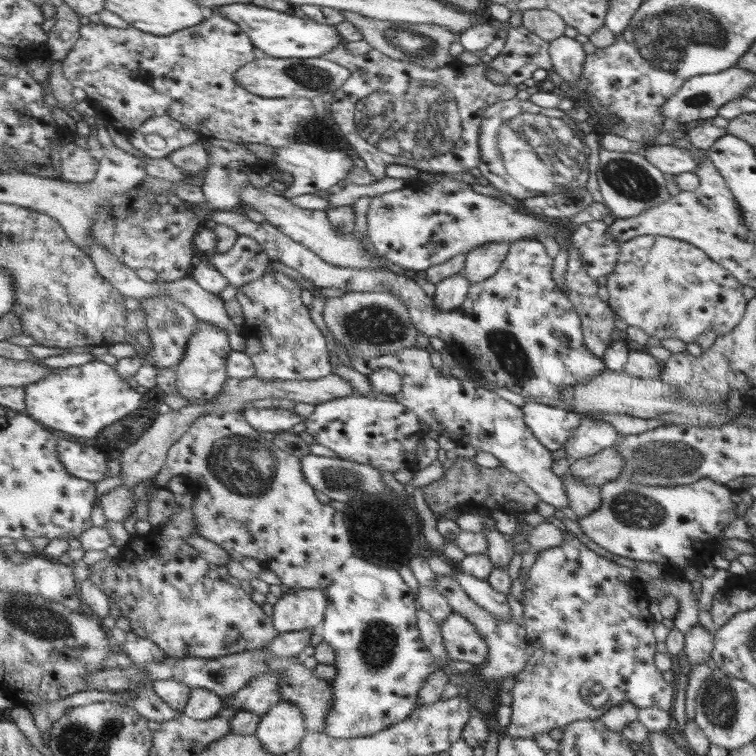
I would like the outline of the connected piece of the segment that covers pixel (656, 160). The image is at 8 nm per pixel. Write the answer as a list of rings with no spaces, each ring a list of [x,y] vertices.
[[[649,145],[642,149],[643,157],[656,166],[663,174],[680,175],[698,169],[696,158],[690,158],[688,152],[678,150],[674,145]]]

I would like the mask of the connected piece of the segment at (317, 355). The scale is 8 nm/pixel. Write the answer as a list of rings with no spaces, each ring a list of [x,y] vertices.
[[[275,270],[240,288],[237,299],[246,311],[247,353],[255,361],[259,379],[320,380],[334,373],[328,338],[302,302],[302,291],[294,278]]]

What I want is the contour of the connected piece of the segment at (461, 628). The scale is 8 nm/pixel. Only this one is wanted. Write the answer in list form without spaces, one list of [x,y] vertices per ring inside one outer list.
[[[454,613],[441,626],[450,657],[472,665],[488,664],[492,660],[492,646],[480,629],[468,617]]]

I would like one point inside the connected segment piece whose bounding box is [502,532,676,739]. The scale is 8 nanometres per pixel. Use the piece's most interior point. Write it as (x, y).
(587, 616)

